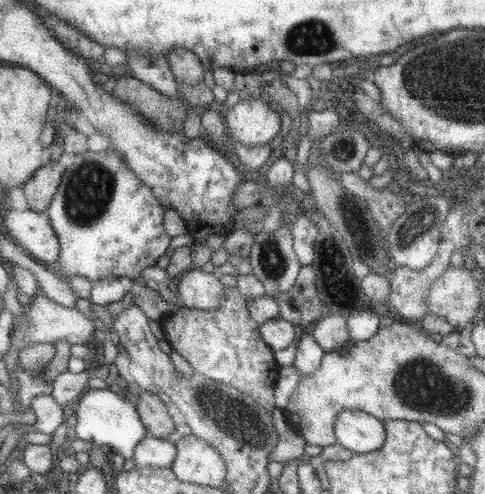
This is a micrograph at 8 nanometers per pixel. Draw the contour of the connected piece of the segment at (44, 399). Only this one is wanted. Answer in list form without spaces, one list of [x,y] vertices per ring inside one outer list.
[[[39,394],[31,402],[37,422],[32,426],[35,431],[54,435],[59,428],[64,428],[70,409],[64,408],[53,395]]]

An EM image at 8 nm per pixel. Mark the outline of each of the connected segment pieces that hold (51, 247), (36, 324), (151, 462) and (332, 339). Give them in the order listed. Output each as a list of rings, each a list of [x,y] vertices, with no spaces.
[[[31,208],[17,211],[10,209],[3,216],[4,224],[11,236],[30,255],[39,261],[57,262],[61,256],[61,239],[51,224],[47,212],[37,212]]]
[[[42,293],[37,298],[34,298],[31,307],[26,308],[23,315],[15,317],[15,327],[13,329],[13,349],[5,357],[1,358],[7,361],[7,367],[10,368],[9,374],[13,379],[13,388],[15,390],[19,388],[18,381],[15,378],[15,368],[17,364],[20,364],[20,351],[25,347],[45,343],[56,344],[59,340],[67,340],[72,346],[75,344],[87,345],[95,330],[92,318],[87,318],[81,310],[66,308]]]
[[[146,436],[137,442],[132,460],[136,468],[170,468],[175,454],[175,445],[168,442],[167,439]]]
[[[324,316],[308,328],[309,334],[313,336],[315,343],[325,352],[339,350],[351,341],[346,318],[335,318]]]

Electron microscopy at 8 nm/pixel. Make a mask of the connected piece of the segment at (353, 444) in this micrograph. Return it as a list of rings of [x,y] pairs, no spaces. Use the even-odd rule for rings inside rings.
[[[343,410],[334,421],[334,439],[353,454],[377,451],[385,440],[383,424],[365,412]]]

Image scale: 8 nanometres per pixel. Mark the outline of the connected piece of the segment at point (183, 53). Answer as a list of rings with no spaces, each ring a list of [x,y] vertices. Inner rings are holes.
[[[173,48],[165,56],[175,82],[195,85],[203,81],[204,66],[199,57],[185,48]]]

